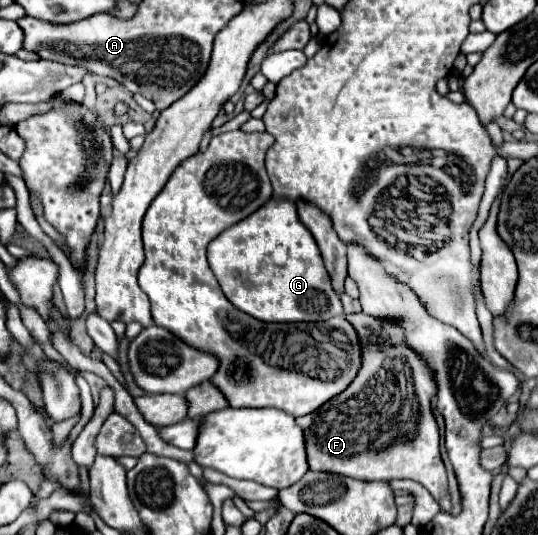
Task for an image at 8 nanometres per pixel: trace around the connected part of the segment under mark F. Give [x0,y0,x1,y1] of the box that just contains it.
[295,314,451,512]

